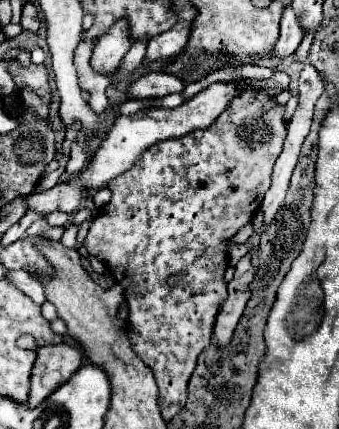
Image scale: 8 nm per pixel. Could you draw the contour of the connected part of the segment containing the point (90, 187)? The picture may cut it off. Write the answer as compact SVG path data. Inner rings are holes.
M277 71L271 79L265 81L247 81L247 83L213 83L209 87L205 87L203 91L199 91L197 95L193 95L189 101L185 101L183 105L175 107L175 109L145 109L139 111L135 115L119 115L115 117L115 121L109 125L105 139L101 141L99 149L93 153L93 157L87 161L87 167L73 179L67 181L59 181L55 187L43 191L43 193L33 193L27 197L27 205L33 211L39 213L51 213L51 211L65 211L65 213L73 213L79 209L81 201L91 193L97 191L101 187L105 187L111 179L115 179L117 175L125 173L127 169L131 169L141 155L155 143L165 141L165 139L179 139L195 129L205 129L209 127L219 115L221 111L229 105L229 101L235 97L237 87L253 87L253 89L267 89L271 97L275 97L279 91L289 87L289 75L285 71Z

